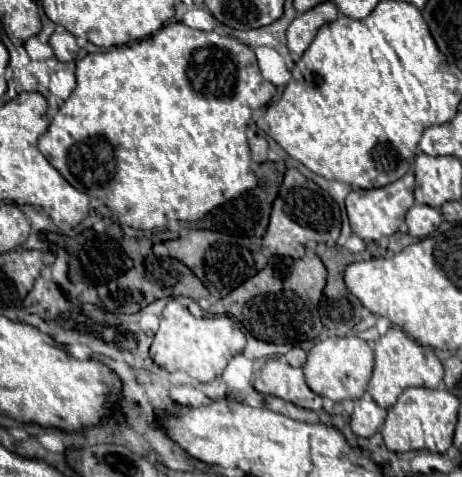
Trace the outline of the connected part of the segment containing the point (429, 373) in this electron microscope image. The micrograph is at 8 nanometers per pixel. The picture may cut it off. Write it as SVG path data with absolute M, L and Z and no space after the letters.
M396 326L390 328L388 334L384 334L380 340L376 340L374 356L376 356L376 366L368 384L368 394L382 408L390 408L392 404L396 404L396 398L402 394L402 390L410 386L436 388L442 382L444 368L442 362L436 358L434 350L430 346L418 344L414 338L410 338L406 332L402 332Z

